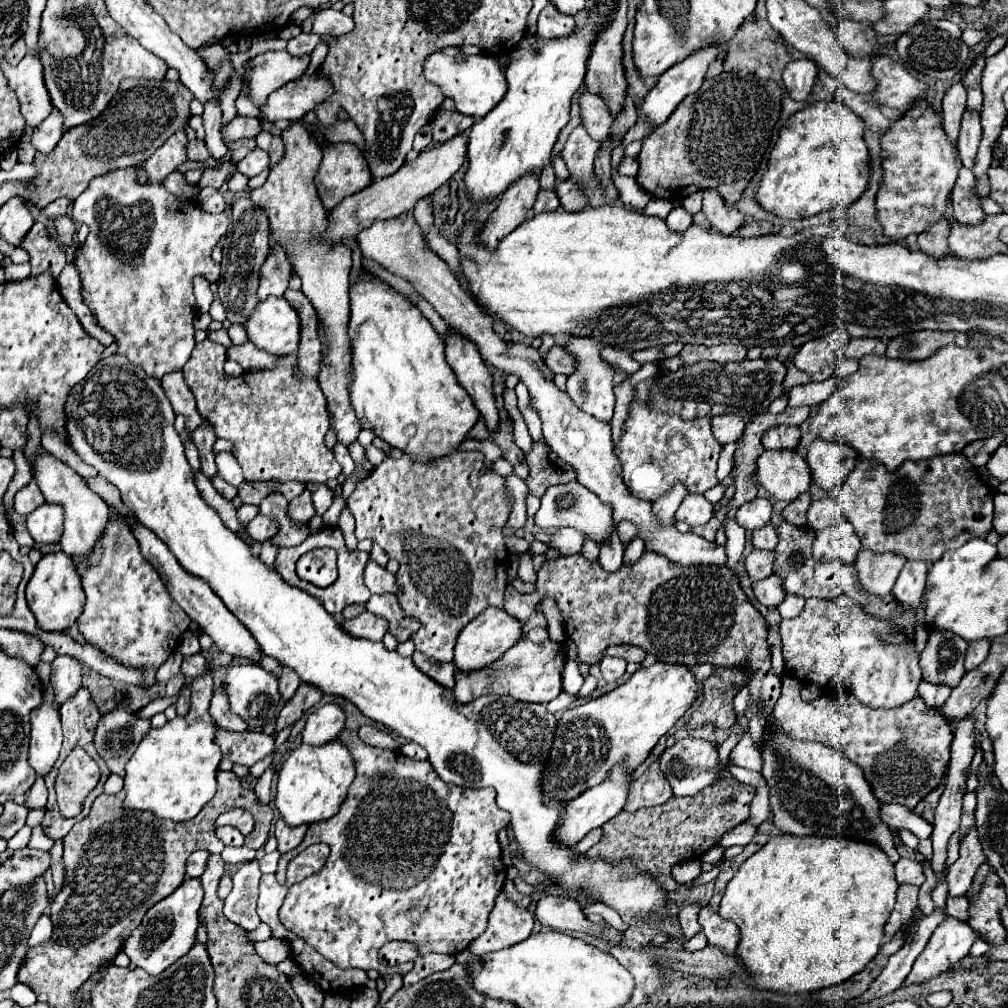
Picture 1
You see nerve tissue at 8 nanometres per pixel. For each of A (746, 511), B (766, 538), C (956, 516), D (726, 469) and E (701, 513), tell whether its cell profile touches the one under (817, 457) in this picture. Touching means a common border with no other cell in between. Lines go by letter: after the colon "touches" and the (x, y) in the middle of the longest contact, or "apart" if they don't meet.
A: apart
B: apart
C: touches (849, 474)
D: apart
E: apart

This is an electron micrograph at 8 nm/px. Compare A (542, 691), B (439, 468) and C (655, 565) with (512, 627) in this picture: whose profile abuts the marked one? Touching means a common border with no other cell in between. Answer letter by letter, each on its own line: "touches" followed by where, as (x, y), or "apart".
A: touches (491, 662)
B: touches (468, 622)
C: touches (512, 616)

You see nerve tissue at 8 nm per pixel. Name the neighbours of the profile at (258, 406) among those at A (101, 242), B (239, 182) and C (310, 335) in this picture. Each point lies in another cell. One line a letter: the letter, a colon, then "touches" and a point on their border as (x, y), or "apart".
A: touches (188, 357)
B: apart
C: touches (299, 374)

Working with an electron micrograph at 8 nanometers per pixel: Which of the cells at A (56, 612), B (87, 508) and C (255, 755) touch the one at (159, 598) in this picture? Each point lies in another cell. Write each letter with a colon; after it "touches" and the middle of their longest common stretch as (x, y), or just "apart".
A: touches (82, 589)
B: touches (103, 532)
C: apart

